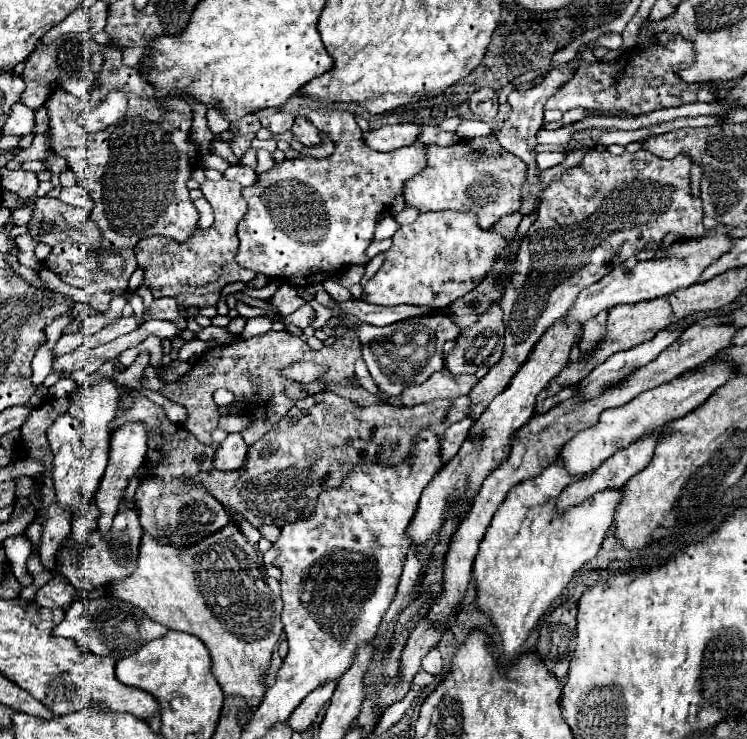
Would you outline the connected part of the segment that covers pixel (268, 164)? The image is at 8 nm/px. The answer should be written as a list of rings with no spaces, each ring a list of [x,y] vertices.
[[[259,150],[259,152],[257,152],[257,167],[255,169],[258,175],[271,170],[273,166],[275,166],[273,156],[271,156],[267,150]]]

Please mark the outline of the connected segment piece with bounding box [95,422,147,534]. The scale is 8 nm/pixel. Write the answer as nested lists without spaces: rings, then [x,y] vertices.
[[[129,422],[123,428],[119,428],[115,434],[111,434],[111,448],[109,448],[109,464],[107,470],[103,474],[103,480],[99,484],[99,490],[95,494],[95,502],[99,508],[99,518],[97,518],[97,528],[99,532],[107,532],[111,528],[111,522],[119,510],[119,502],[131,482],[131,478],[135,476],[135,472],[141,468],[143,458],[147,452],[147,430],[143,424],[139,422]]]

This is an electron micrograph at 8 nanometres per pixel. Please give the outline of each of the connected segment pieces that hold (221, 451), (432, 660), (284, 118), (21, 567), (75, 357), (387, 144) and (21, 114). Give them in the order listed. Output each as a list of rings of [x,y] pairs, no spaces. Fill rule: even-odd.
[[[229,434],[215,452],[215,468],[223,470],[223,472],[229,472],[229,470],[237,472],[245,464],[247,450],[249,448],[243,442],[241,434]]]
[[[433,648],[423,660],[421,660],[421,668],[429,674],[441,674],[441,654],[437,648]]]
[[[277,112],[277,114],[273,114],[273,116],[265,116],[265,118],[261,118],[259,122],[261,122],[261,126],[263,128],[267,128],[269,132],[273,132],[273,134],[283,134],[283,132],[287,132],[291,126],[293,126],[293,116],[291,114],[287,114],[287,112]]]
[[[19,535],[6,538],[2,546],[10,563],[11,570],[19,584],[21,584],[21,588],[31,585],[33,578],[28,573],[26,566],[32,551],[31,542],[22,535]]]
[[[77,348],[65,356],[53,358],[53,372],[61,372],[61,374],[71,374],[75,370],[81,370],[87,364],[87,356],[85,356],[85,348]]]
[[[393,124],[393,126],[381,126],[379,130],[369,130],[363,136],[369,148],[377,152],[391,152],[395,148],[413,144],[419,134],[421,134],[419,124]]]
[[[15,104],[11,110],[11,116],[7,118],[3,126],[3,134],[5,136],[27,136],[31,134],[33,126],[35,126],[33,112],[23,104]]]

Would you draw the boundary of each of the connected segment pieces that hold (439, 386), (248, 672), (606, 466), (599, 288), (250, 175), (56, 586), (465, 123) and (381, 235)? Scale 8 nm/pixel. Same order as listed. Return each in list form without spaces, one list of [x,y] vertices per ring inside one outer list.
[[[447,370],[437,372],[437,376],[443,376],[443,378],[428,378],[425,384],[408,386],[401,396],[397,396],[397,400],[401,400],[403,406],[415,406],[415,404],[431,402],[435,398],[455,398],[455,396],[469,394],[469,390],[477,382],[477,378],[473,374],[471,376],[469,374],[453,376]]]
[[[227,524],[225,528],[221,528],[217,534],[213,536],[207,536],[205,540],[201,540],[199,544],[191,546],[191,548],[173,548],[169,544],[159,544],[159,540],[151,538],[147,532],[143,532],[143,538],[141,538],[141,548],[139,548],[139,560],[137,560],[137,572],[125,580],[119,580],[119,582],[113,582],[109,586],[111,590],[111,596],[119,598],[119,600],[125,600],[137,608],[141,608],[151,620],[167,626],[169,630],[179,630],[179,632],[187,632],[187,634],[193,634],[197,636],[209,650],[211,654],[211,670],[213,670],[213,676],[217,678],[217,682],[221,684],[221,690],[225,692],[225,696],[243,696],[245,702],[241,704],[239,708],[239,718],[245,716],[247,712],[255,710],[259,706],[259,702],[263,700],[263,694],[265,694],[265,682],[263,678],[267,676],[267,670],[269,670],[269,662],[271,662],[271,654],[279,642],[279,636],[283,632],[283,624],[281,624],[281,608],[283,608],[283,600],[281,600],[281,588],[279,588],[279,582],[275,578],[271,578],[265,568],[263,568],[263,556],[261,552],[255,552],[253,544],[247,542],[247,538],[239,532],[239,528],[235,524]]]
[[[651,434],[645,436],[643,440],[633,442],[631,448],[613,454],[589,476],[585,476],[579,482],[573,482],[567,490],[563,490],[563,494],[559,496],[559,508],[565,510],[573,504],[579,504],[605,488],[621,488],[631,476],[635,476],[649,464],[657,442],[659,434]]]
[[[713,228],[705,232],[701,239],[686,239],[684,242],[678,242],[666,254],[660,254],[655,259],[639,260],[637,256],[633,256],[631,260],[625,260],[625,264],[613,268],[603,280],[595,282],[591,288],[585,288],[577,296],[575,306],[567,312],[567,316],[583,324],[585,320],[597,316],[605,308],[609,310],[617,304],[635,304],[651,298],[661,298],[679,288],[687,288],[689,284],[695,284],[703,268],[707,268],[707,264],[713,264],[717,256],[723,256],[727,248],[731,248],[729,232],[725,228]]]
[[[237,164],[237,166],[229,166],[223,174],[227,180],[233,180],[233,182],[239,182],[243,188],[255,184],[255,170],[249,168],[249,166],[243,166],[243,164]]]
[[[57,574],[37,590],[35,602],[45,608],[67,608],[73,602],[75,594],[77,590],[71,588],[71,584],[67,584],[67,580]]]
[[[463,118],[456,133],[461,139],[471,139],[479,136],[487,136],[491,133],[491,130],[485,122]]]
[[[387,211],[381,214],[375,229],[375,235],[373,239],[374,242],[392,238],[397,228],[399,229],[400,227],[400,225],[394,218],[382,218],[382,217],[392,217],[392,216],[389,213],[387,213]]]

